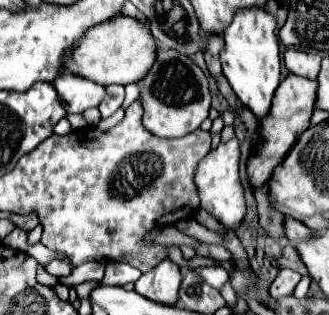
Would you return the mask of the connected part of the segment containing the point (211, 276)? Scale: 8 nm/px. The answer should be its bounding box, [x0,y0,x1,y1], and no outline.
[196,267,228,289]

